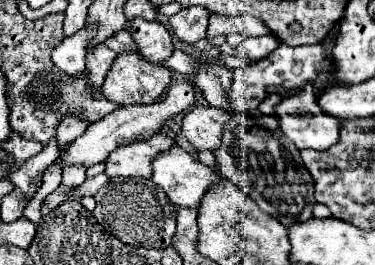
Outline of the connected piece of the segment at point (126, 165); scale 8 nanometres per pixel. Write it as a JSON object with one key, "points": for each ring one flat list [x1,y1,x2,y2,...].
{"points":[[154,135,146,141,134,141,128,145,120,145,106,159,106,175,108,177,150,177,150,161,152,155,168,149,174,143,168,135]]}

